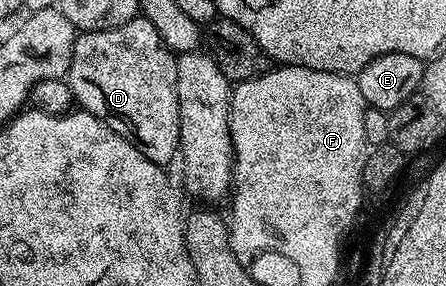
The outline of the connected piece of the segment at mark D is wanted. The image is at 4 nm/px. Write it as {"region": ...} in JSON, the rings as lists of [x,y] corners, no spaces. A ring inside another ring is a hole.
{"region":[[[135,18],[115,28],[75,35],[68,79],[74,103],[81,111],[92,113],[120,138],[132,142],[148,162],[166,166],[180,152],[177,65],[175,53],[156,34],[156,26]]]}

